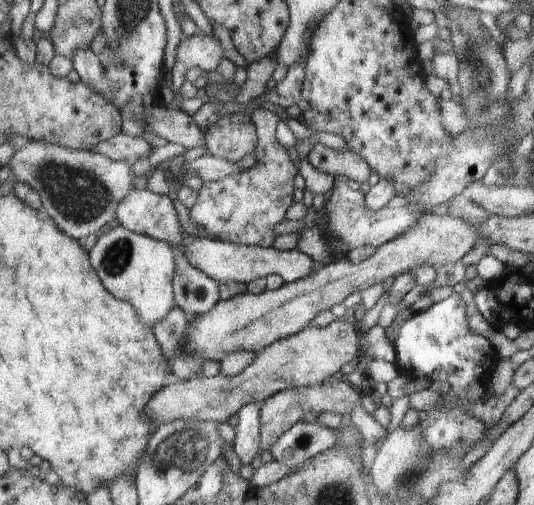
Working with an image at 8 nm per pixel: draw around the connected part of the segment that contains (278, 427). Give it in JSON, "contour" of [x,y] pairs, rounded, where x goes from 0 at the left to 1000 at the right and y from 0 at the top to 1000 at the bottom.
{"contour":[[[644,750],[635,752],[629,760],[616,756],[597,758],[584,766],[558,766],[530,772],[502,786],[489,798],[485,853],[487,853],[487,897],[504,889],[530,857],[547,842],[552,842],[575,816],[597,818],[627,816],[642,822],[657,818],[670,804],[674,786],[659,764]]]}

